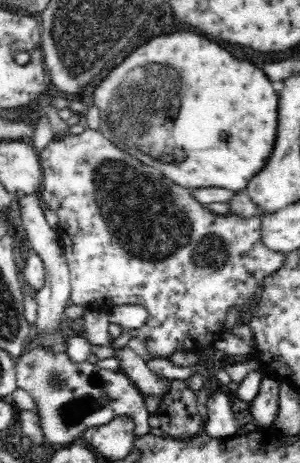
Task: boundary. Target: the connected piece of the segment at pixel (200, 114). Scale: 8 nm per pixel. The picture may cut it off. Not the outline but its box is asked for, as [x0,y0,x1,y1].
[93,31,279,191]

